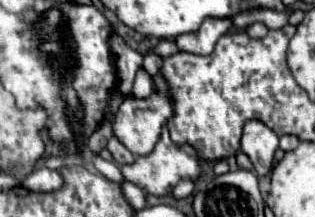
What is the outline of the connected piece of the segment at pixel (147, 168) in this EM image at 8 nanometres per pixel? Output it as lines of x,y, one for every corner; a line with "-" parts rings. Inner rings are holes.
164,126
154,152
148,154
148,156
138,156
134,164
126,164
120,170
122,170
122,174
124,174
124,178
128,182
140,186
144,192
154,194
154,196
166,196
166,194
172,192
172,188
182,178
188,178
188,180
194,182
200,176
200,172
202,172
202,156
190,144
176,144
176,142
172,142
169,130
167,126

